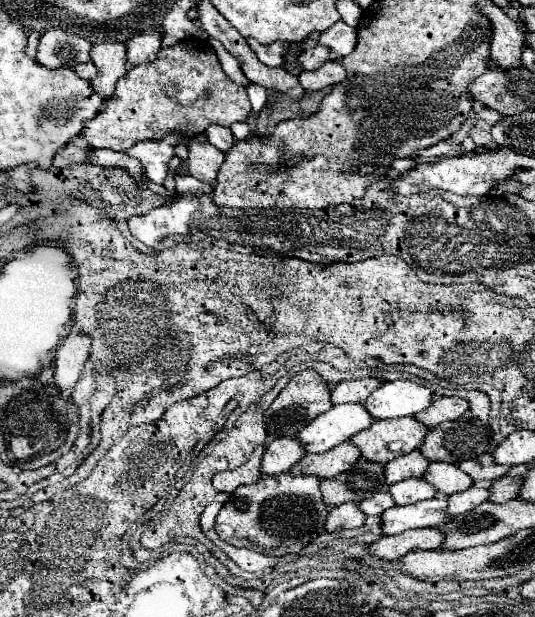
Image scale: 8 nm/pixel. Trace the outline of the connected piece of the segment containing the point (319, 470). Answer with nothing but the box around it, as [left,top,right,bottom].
[290,442,360,480]

